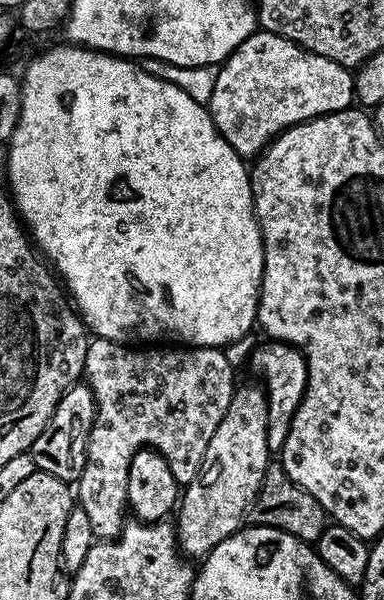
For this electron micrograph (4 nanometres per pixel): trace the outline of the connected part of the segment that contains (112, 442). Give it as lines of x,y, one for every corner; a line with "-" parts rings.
94,337
86,347
86,367
84,370
85,384
89,385
90,391
94,396
94,422
92,423
92,431
88,435
88,443
86,444
86,462
82,468
82,473
78,476
76,482
76,505
84,511
84,515
88,519
88,523
92,523
94,528
94,536
98,539
113,539
118,536
124,524
124,516
122,517
122,509
127,508
126,500
126,480
128,479
128,467
132,455
136,455
136,451
144,448
155,449
160,455
164,455
164,459
168,463
168,467
172,471
172,475
178,481
179,486
185,487
188,483
192,483
192,479
196,479
200,463
204,459
204,451
208,451
208,439
212,439
216,427
220,427
220,419
224,419
224,411
228,411
228,403
234,398
236,388
236,380
234,381
234,369
230,366
230,361
225,357
223,350
218,347
174,347
178,349
154,349
158,347
138,347
142,349
126,349
127,347
120,341
109,341
103,337

